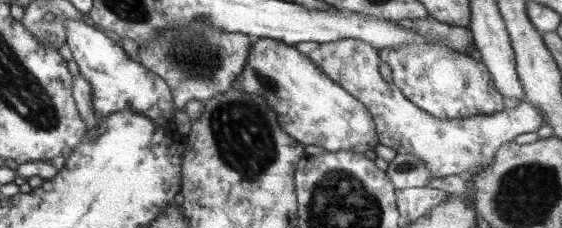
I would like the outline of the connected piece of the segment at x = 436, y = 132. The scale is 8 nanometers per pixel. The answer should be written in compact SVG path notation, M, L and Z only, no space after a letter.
M347 38L326 44L298 43L294 46L317 64L328 78L366 105L373 116L379 144L389 146L400 154L419 156L436 178L464 177L482 171L495 161L496 153L503 144L513 141L518 134L537 132L546 124L541 110L526 100L514 108L504 108L502 112L440 120L408 100L394 83L382 79L378 70L381 58L371 44Z

